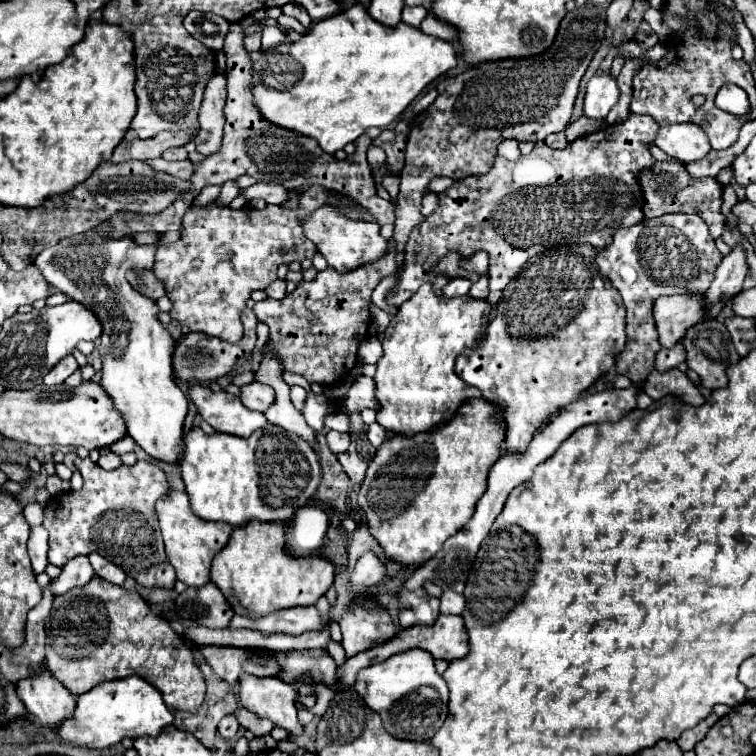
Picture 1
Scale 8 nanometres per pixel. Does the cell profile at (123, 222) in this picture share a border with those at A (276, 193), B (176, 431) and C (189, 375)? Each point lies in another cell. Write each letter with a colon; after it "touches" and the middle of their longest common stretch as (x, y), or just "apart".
A: touches (275, 182)
B: touches (112, 237)
C: apart

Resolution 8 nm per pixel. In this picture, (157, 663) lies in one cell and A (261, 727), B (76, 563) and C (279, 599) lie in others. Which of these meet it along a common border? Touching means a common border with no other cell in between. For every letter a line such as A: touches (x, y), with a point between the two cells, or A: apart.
A: apart
B: touches (74, 587)
C: apart

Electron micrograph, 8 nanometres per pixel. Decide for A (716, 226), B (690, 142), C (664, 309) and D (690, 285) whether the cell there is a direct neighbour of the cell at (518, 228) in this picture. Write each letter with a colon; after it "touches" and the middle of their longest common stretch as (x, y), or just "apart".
A: touches (640, 188)
B: touches (654, 135)
C: apart
D: touches (617, 230)

